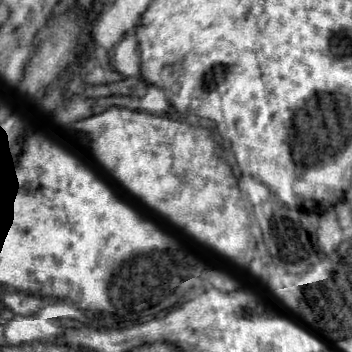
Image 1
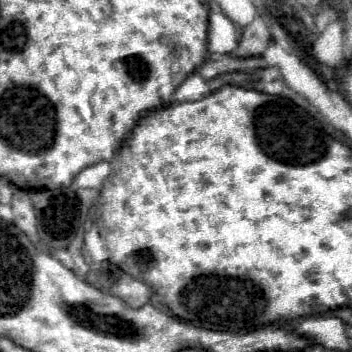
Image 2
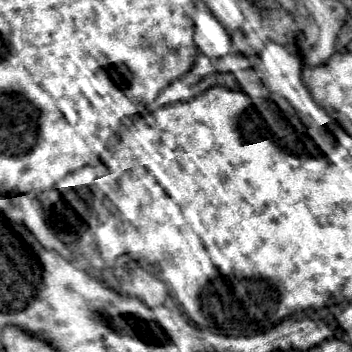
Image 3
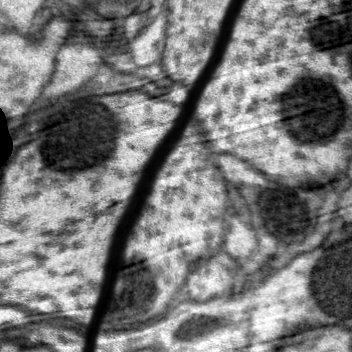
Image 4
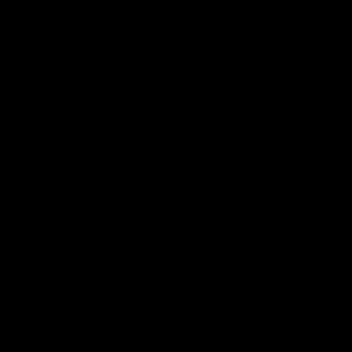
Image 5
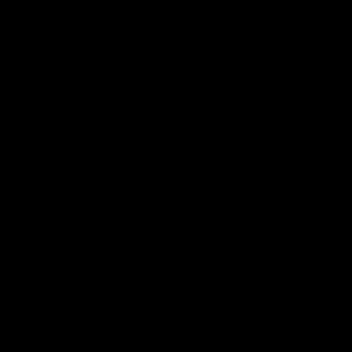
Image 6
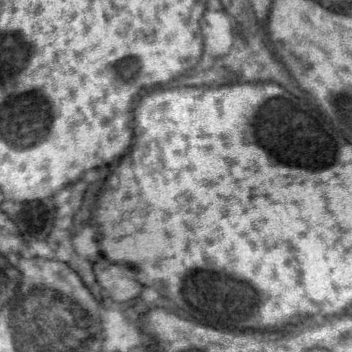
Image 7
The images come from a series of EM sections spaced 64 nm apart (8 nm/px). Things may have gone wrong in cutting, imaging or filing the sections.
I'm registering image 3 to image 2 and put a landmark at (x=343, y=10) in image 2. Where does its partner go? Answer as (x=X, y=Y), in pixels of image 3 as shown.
(x=333, y=20)

